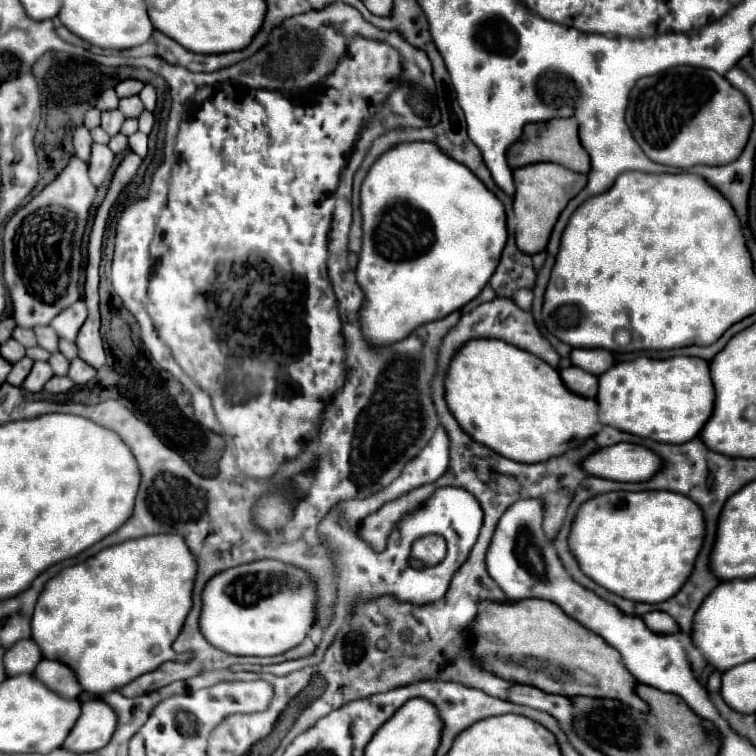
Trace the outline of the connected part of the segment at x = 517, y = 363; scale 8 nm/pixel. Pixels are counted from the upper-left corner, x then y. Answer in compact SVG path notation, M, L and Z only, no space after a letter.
M469 340L465 348L455 354L445 380L445 398L457 422L469 436L473 436L473 440L493 448L505 458L527 464L537 464L551 460L553 456L561 456L593 438L603 426L595 398L585 400L583 396L571 396L569 388L561 384L559 370L535 354L513 348L513 344L505 344L501 340Z

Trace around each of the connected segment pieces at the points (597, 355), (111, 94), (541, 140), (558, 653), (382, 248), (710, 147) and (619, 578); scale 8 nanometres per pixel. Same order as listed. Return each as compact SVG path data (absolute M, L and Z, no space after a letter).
M593 348L593 350L573 350L571 352L571 362L573 366L579 366L595 376L601 376L601 372L605 372L605 368L615 364L615 356L613 352L605 352L603 348Z
M105 90L105 92L101 94L99 102L97 102L97 108L99 108L101 112L107 112L107 110L115 110L117 104L119 104L119 98L117 98L115 90Z
M553 118L549 122L527 124L523 130L523 138L509 148L507 158L511 168L523 168L535 162L557 162L573 172L587 174L591 170L591 160L587 150L581 146L579 122L575 118Z
M519 600L507 604L485 604L473 622L473 654L481 658L481 664L487 670L493 670L497 676L505 680L513 680L517 684L531 684L543 692L561 694L561 696L589 696L589 698L613 698L619 700L639 712L647 712L649 706L637 696L637 680L623 666L619 652L609 646L601 636L587 630L583 624L567 616L557 604L547 600Z
M429 142L397 144L371 166L361 186L361 214L363 248L357 264L357 282L365 292L361 326L365 340L375 346L397 342L413 328L445 318L477 298L507 244L507 216L501 200L469 168L449 160Z
M677 66L637 82L629 96L627 126L653 162L673 168L691 168L695 164L715 166L739 158L753 128L753 112L743 92L731 86L721 74Z
M657 490L657 492L607 492L587 500L571 526L569 546L577 556L581 570L593 578L599 586L613 594L635 602L661 602L675 596L681 584L689 580L693 564L701 552L705 540L705 520L701 508L693 504L687 496L677 492Z

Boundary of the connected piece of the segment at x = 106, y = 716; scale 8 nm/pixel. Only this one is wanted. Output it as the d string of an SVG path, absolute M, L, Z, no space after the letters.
M89 698L83 702L83 712L63 748L71 752L95 752L111 740L115 728L117 712L113 712L101 698Z

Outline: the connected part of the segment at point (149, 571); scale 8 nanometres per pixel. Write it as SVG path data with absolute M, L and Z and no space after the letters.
M151 534L109 546L89 560L61 570L47 582L33 614L33 640L39 644L43 658L71 666L79 674L79 684L87 694L103 696L105 692L117 690L137 676L159 668L165 660L175 660L171 644L193 608L195 576L197 560L193 560L193 554L181 536Z

